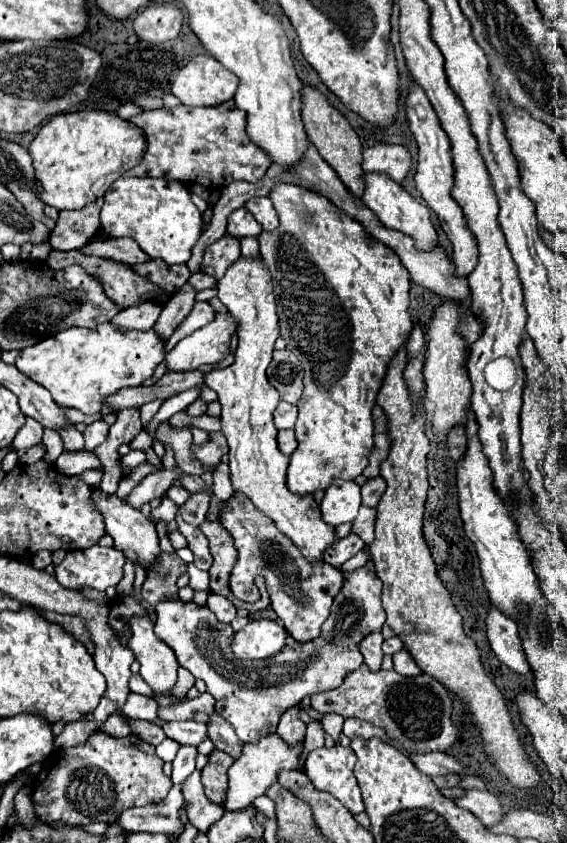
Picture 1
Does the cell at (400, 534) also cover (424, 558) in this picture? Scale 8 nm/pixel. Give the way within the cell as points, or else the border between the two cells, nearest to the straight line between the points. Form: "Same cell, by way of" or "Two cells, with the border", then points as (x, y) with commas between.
Same cell, by way of (410, 553)

